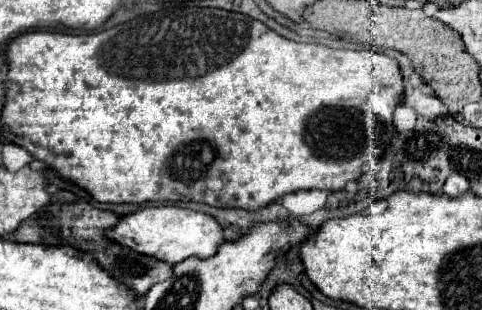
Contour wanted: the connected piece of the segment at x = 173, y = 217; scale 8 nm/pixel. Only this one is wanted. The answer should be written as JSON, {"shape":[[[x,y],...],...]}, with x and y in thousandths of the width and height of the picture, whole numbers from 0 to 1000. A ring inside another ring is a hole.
{"shape":[[[303,665],[295,677],[261,690],[232,742],[224,742],[224,761],[232,781],[257,800],[282,806],[286,819],[315,826],[349,852],[369,852],[394,826],[436,832],[465,781],[461,735],[440,697],[369,665]]]}

